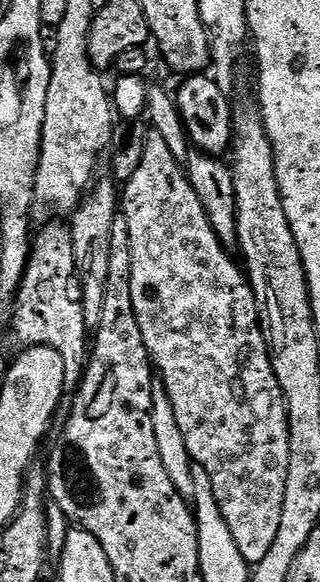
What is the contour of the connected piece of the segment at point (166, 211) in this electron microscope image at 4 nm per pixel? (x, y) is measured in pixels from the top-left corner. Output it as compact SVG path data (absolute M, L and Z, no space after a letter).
M151 131L146 137L144 158L140 158L140 166L136 166L136 174L121 189L120 212L128 222L128 238L132 254L132 270L130 271L130 289L132 290L132 306L136 314L136 322L140 326L140 334L144 340L146 353L150 355L151 365L160 377L160 384L166 389L175 411L176 423L184 442L190 452L191 461L200 464L208 472L215 492L216 502L228 524L232 538L239 547L248 565L253 566L272 550L272 542L276 542L276 530L280 530L280 510L284 510L284 486L288 482L288 458L290 457L290 416L286 412L286 397L280 390L280 382L274 373L274 362L268 347L268 336L260 319L260 300L254 297L250 289L251 281L244 275L243 269L234 265L231 253L216 238L212 226L208 222L208 214L204 214L204 206L200 206L200 198L196 198L196 190L192 190L190 178L186 175L183 165L175 159L172 150L168 150L164 138Z

